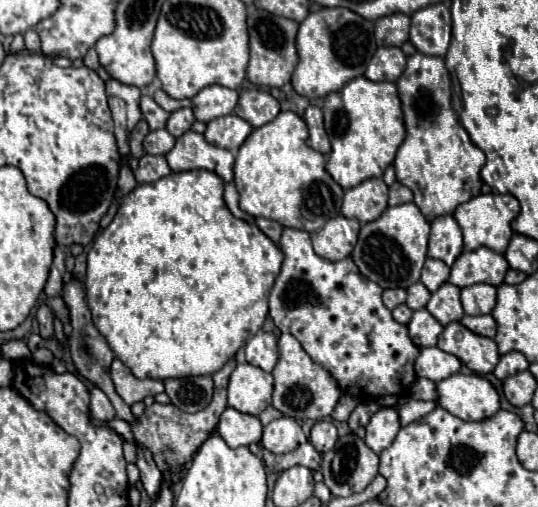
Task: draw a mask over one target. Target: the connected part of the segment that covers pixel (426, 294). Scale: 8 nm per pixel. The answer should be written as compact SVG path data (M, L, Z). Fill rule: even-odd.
M418 281L418 283L414 283L412 287L408 287L406 291L408 291L406 305L408 305L412 311L426 307L426 303L428 303L428 299L430 299L430 291L428 291L420 281Z

